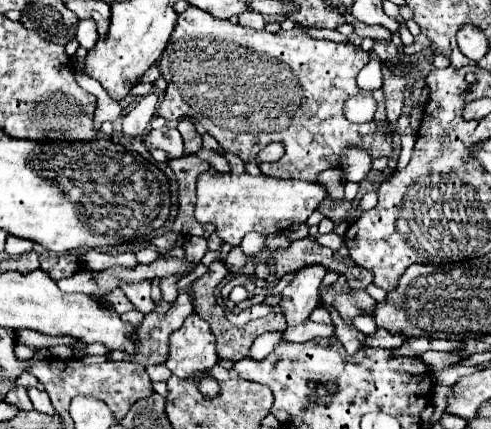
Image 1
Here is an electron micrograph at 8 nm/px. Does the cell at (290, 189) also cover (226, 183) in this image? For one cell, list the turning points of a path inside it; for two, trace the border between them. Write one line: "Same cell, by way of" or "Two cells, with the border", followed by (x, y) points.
Same cell, by way of (258, 193)

